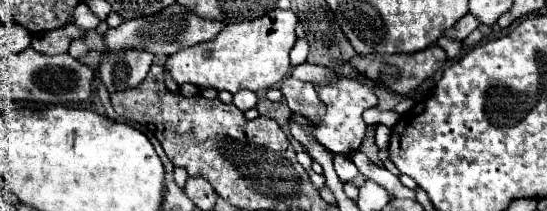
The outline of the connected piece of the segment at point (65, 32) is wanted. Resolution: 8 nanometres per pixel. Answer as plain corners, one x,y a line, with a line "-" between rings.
66,25
48,33
40,33
36,37
32,37
32,49
46,53
46,55
56,55
56,53
66,53
70,41
74,39
82,39
86,35
84,29
76,27
76,25

